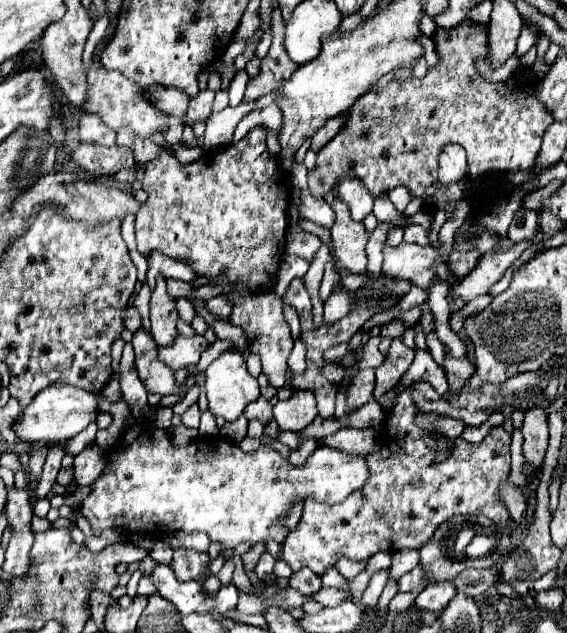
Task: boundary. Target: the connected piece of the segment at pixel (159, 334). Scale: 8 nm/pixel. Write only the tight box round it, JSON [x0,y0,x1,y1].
[150,275,178,347]

